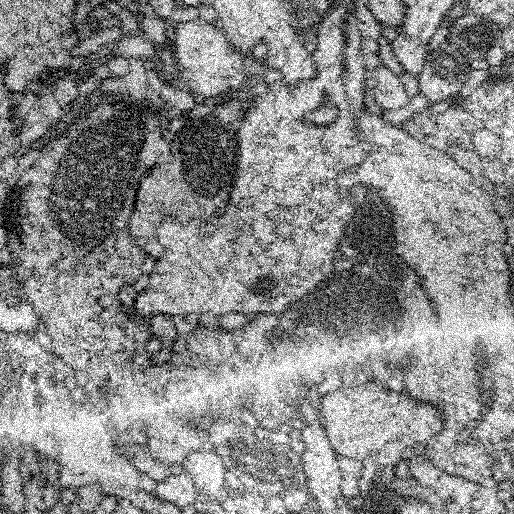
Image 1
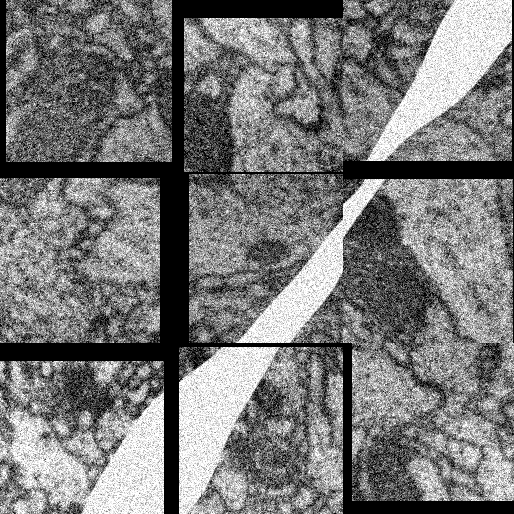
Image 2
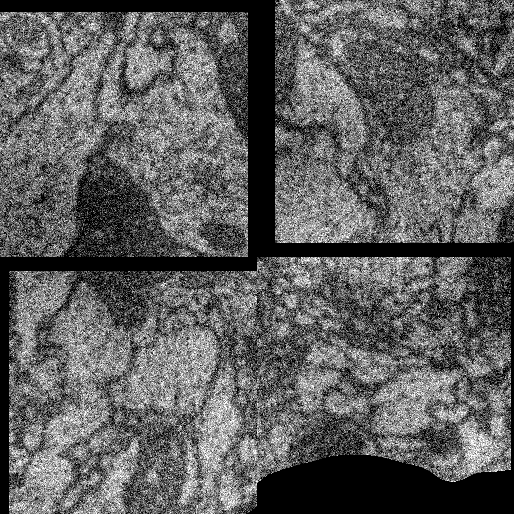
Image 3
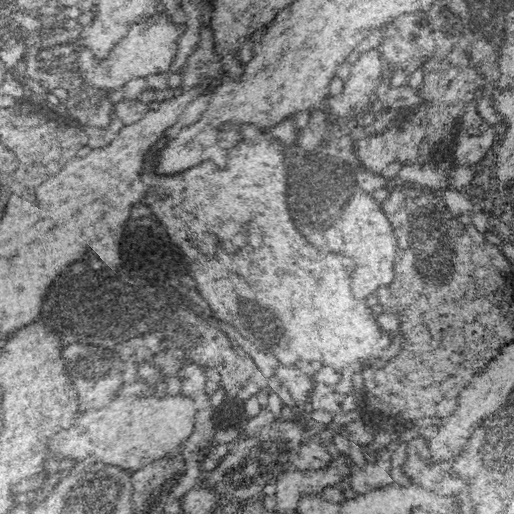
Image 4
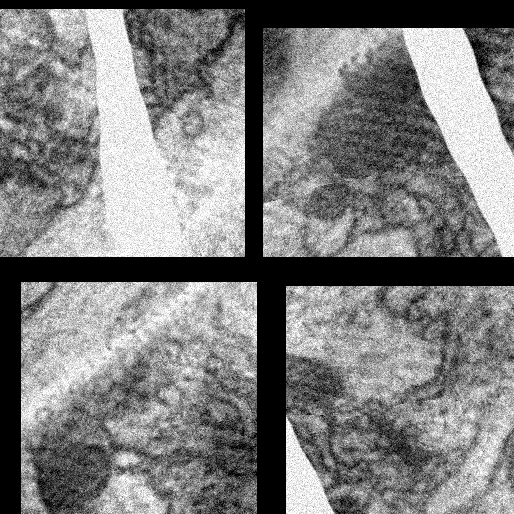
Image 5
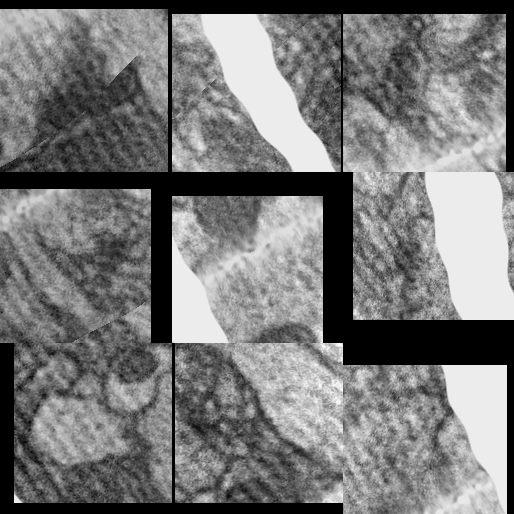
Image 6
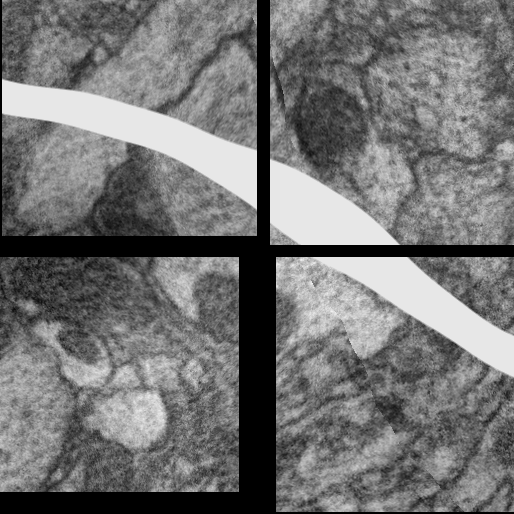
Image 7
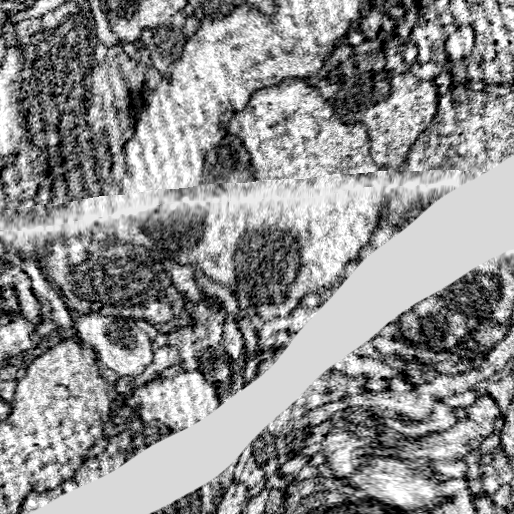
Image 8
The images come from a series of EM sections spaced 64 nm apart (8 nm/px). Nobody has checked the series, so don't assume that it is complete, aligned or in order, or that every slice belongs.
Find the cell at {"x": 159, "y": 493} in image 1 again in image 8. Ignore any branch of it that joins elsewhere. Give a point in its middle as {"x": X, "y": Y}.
{"x": 398, "y": 486}

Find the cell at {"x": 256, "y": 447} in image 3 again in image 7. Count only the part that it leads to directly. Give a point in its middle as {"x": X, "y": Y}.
{"x": 183, "y": 467}

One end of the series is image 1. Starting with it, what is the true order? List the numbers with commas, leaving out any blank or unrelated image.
1, 2, 3, 4, 5, 6, 7, 8

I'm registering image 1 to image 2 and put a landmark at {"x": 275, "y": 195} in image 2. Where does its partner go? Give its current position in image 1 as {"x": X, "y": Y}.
{"x": 273, "y": 216}

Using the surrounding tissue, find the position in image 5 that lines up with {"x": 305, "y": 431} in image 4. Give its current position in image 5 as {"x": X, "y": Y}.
{"x": 366, "y": 491}

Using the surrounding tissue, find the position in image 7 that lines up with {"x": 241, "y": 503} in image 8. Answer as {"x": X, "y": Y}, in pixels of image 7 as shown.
{"x": 174, "y": 486}

